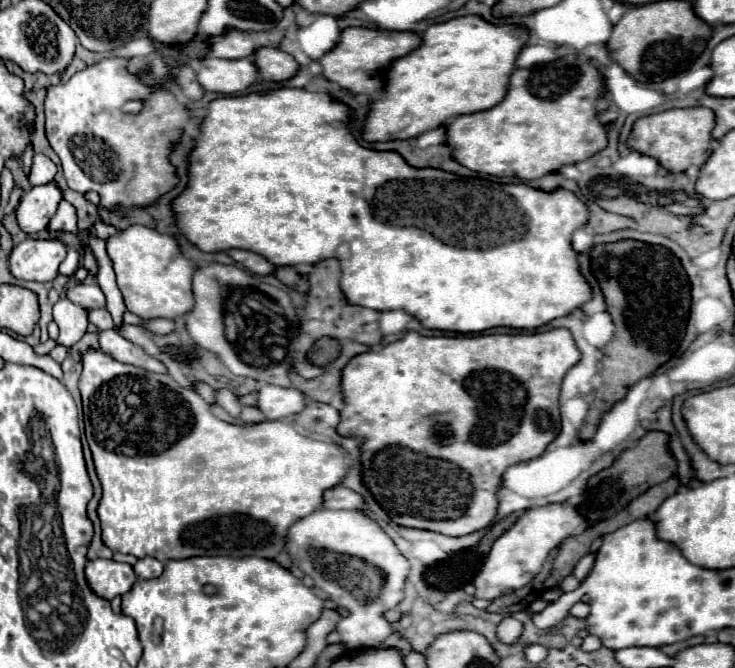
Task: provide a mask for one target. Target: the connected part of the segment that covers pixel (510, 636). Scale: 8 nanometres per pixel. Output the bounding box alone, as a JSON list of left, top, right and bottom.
[498,616,522,644]

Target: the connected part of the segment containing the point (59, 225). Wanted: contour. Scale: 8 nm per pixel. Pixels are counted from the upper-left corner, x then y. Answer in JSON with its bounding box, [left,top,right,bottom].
[50,200,76,232]

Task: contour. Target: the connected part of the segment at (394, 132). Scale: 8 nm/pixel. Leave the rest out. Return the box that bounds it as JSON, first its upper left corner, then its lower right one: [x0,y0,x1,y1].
[364,16,528,140]

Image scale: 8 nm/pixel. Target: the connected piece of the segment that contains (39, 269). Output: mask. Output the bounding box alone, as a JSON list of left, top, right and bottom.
[10,236,66,282]

